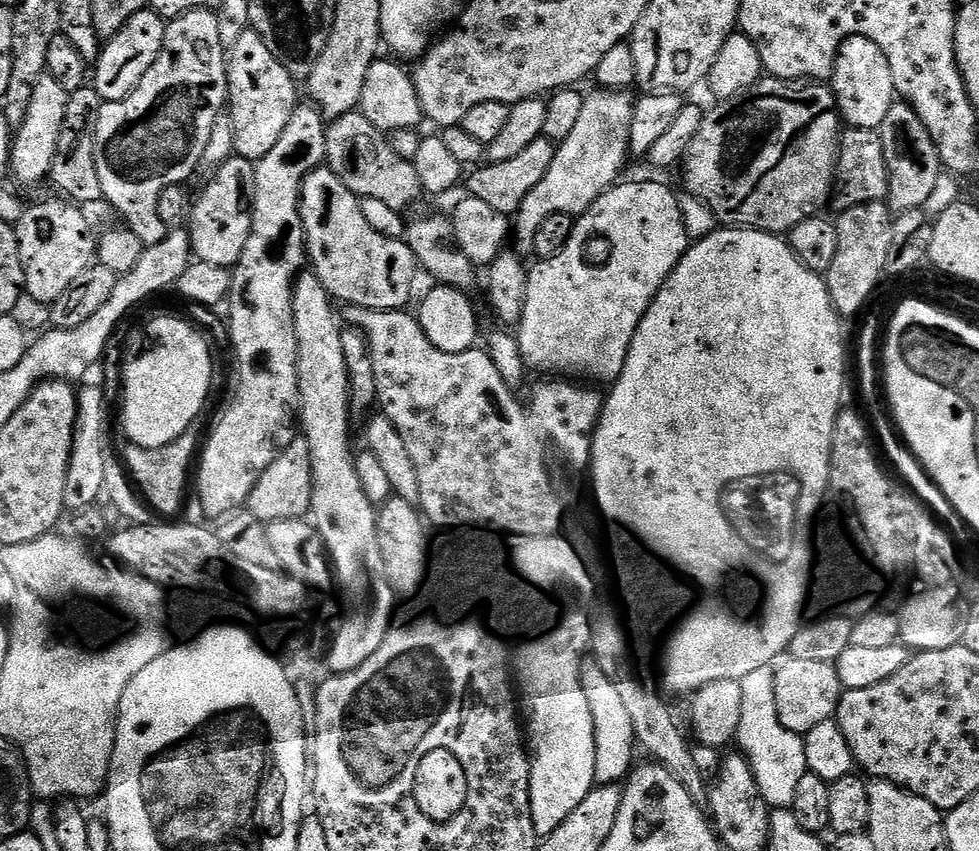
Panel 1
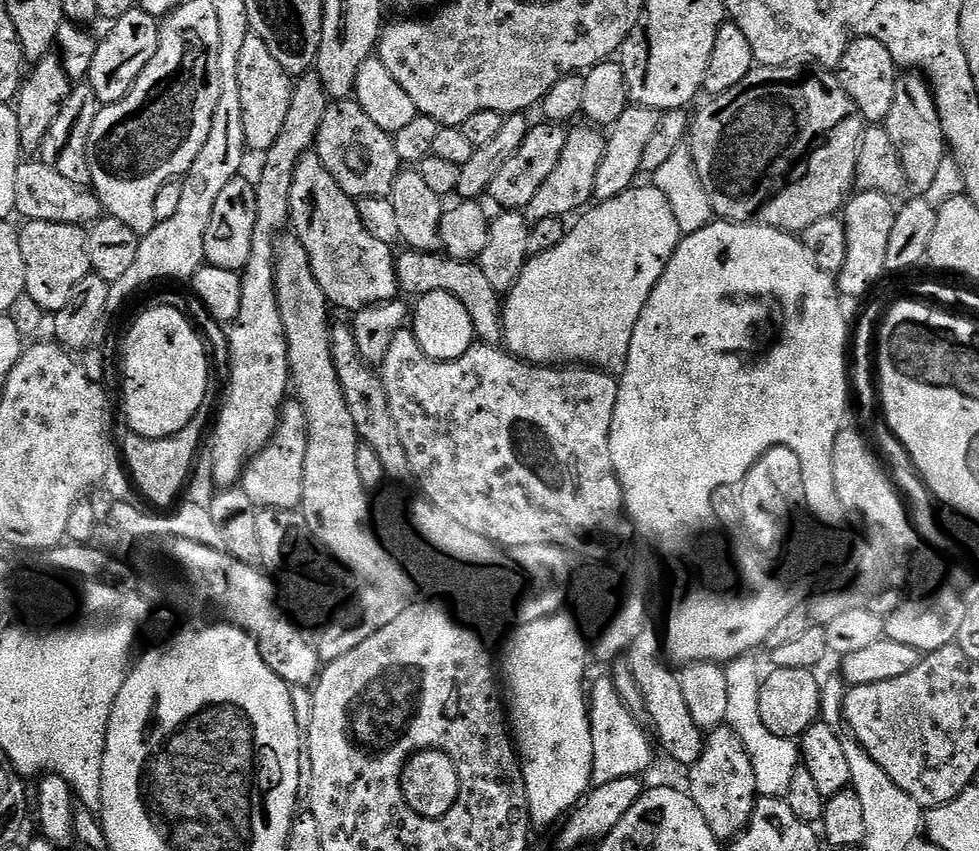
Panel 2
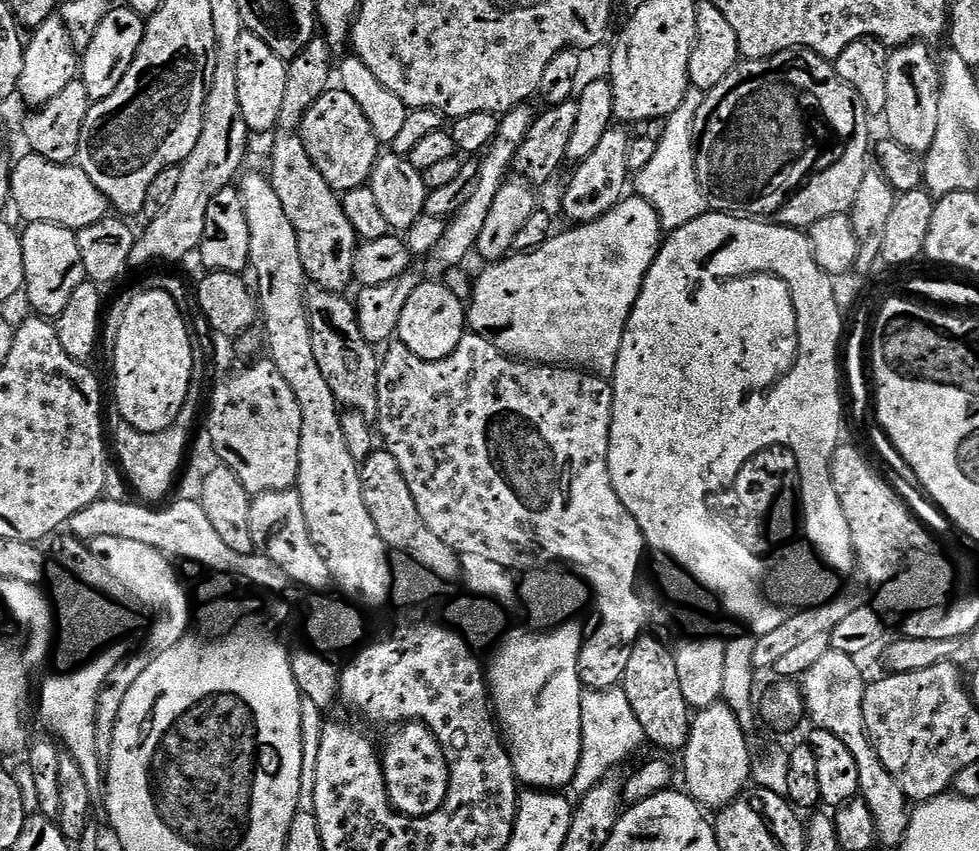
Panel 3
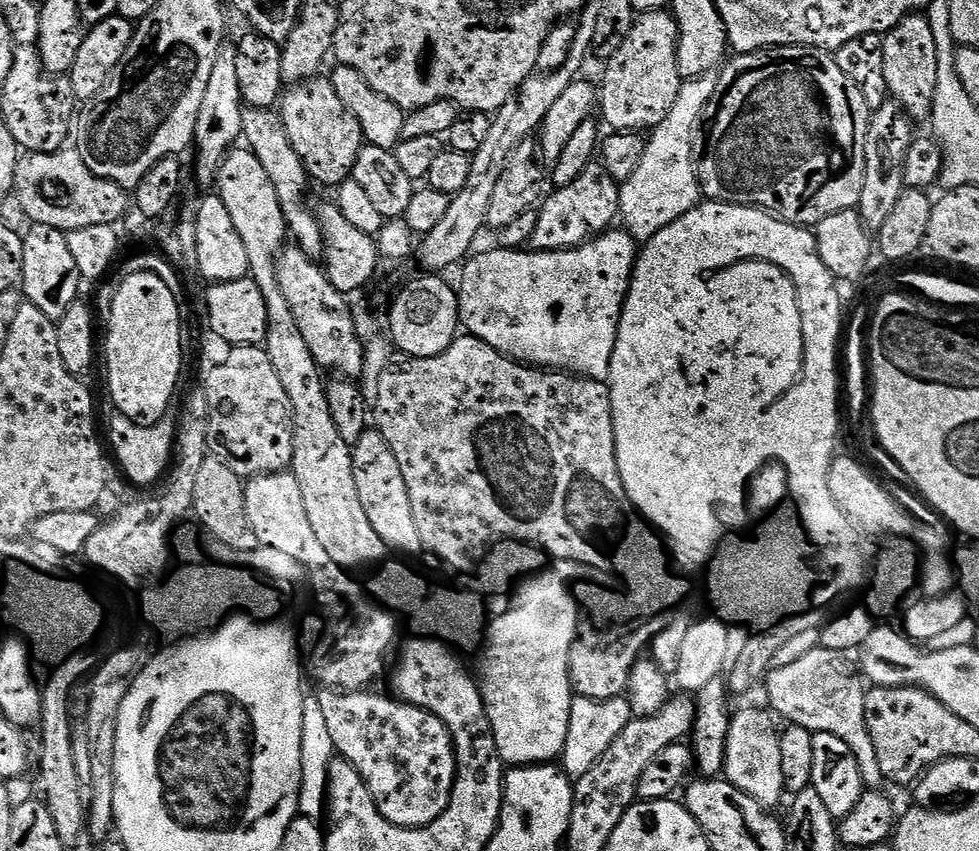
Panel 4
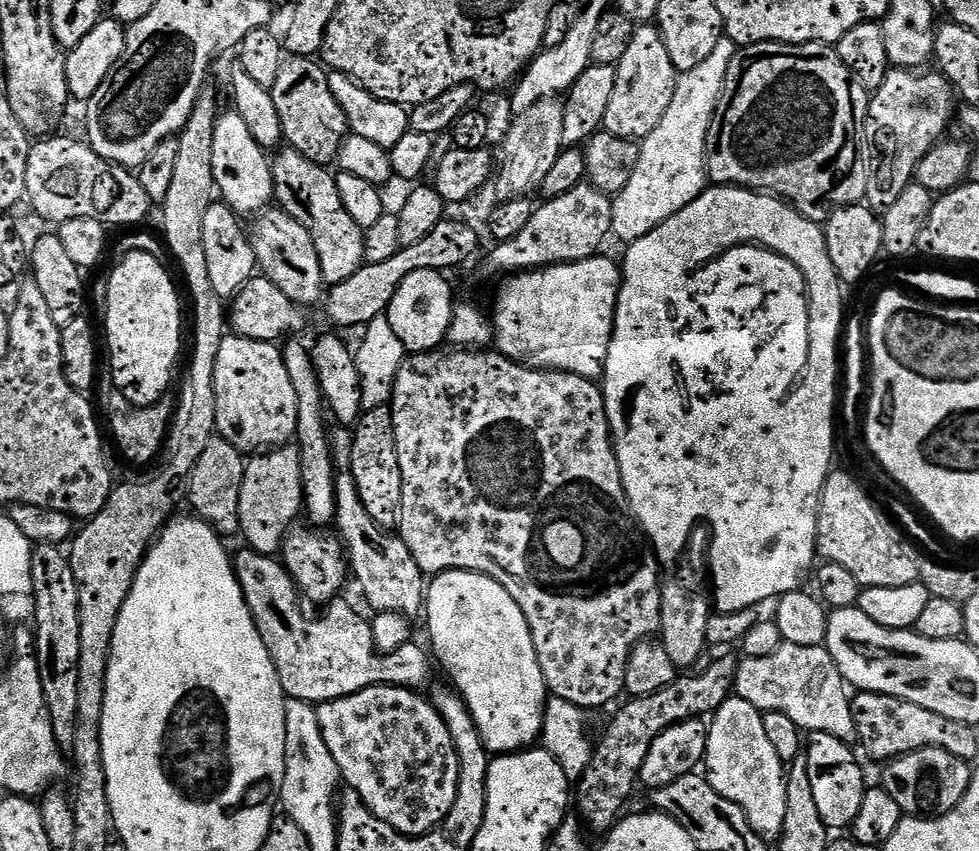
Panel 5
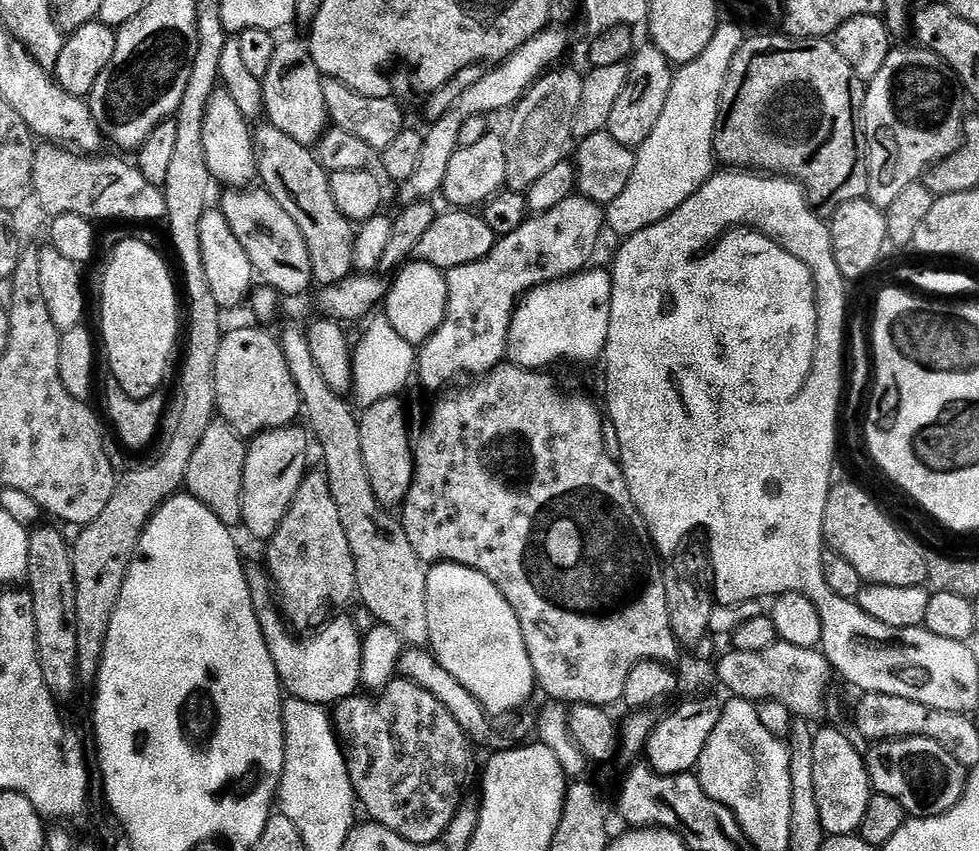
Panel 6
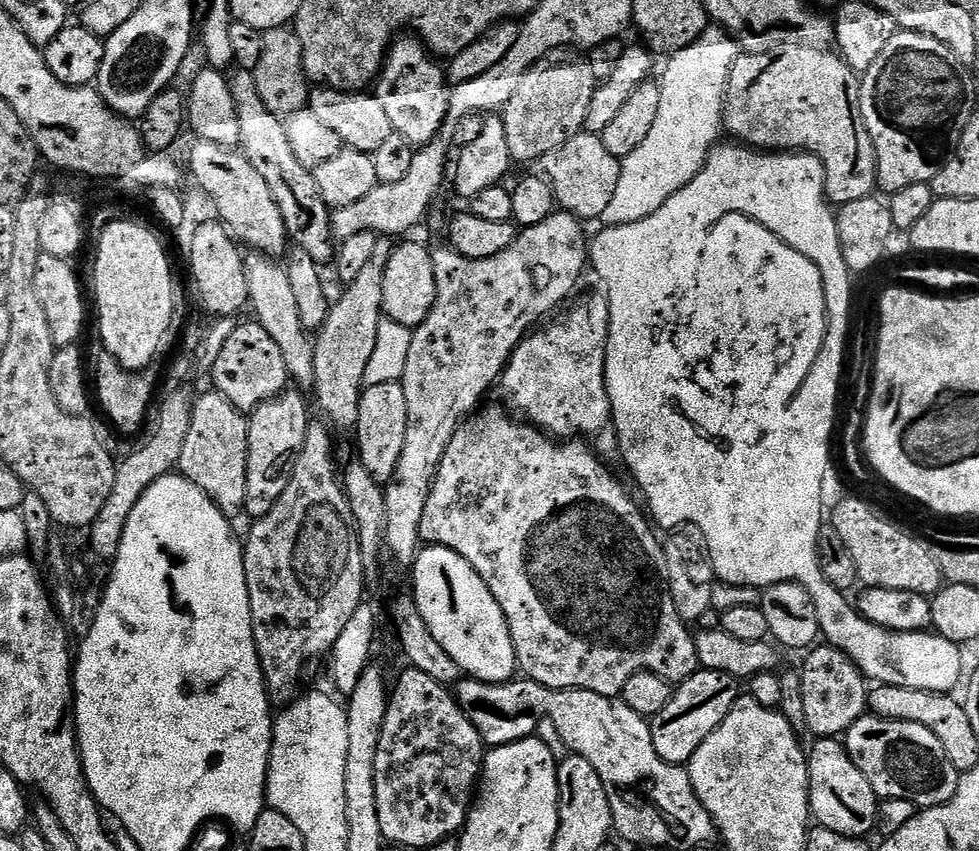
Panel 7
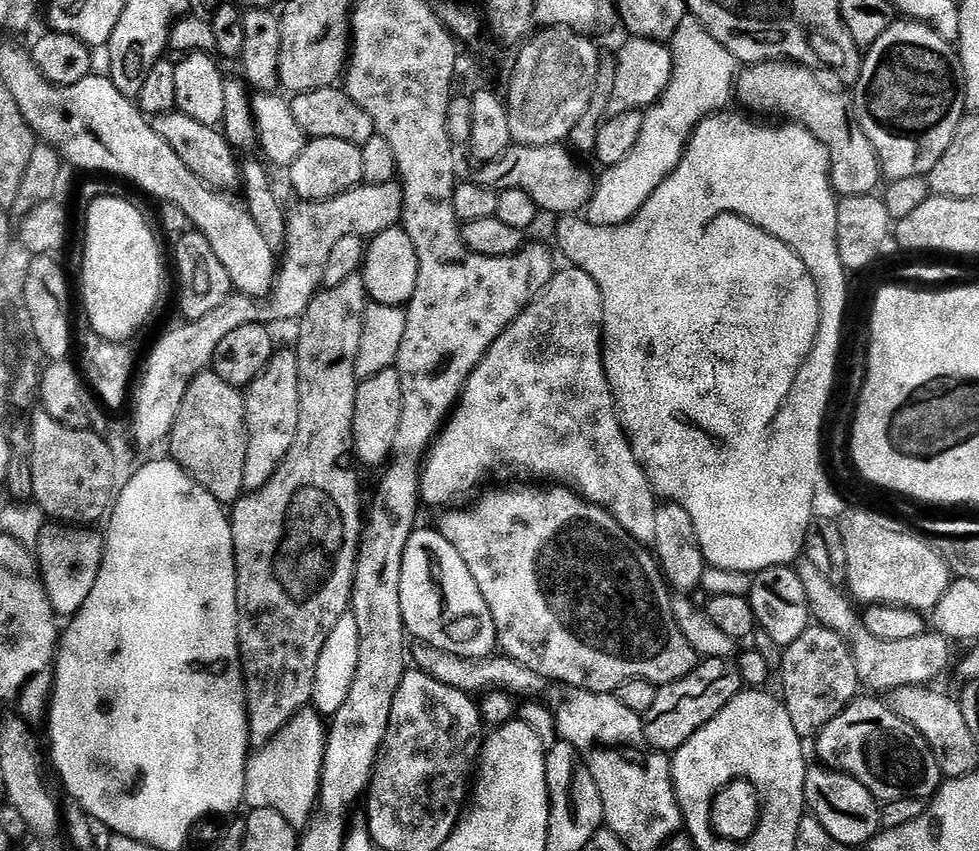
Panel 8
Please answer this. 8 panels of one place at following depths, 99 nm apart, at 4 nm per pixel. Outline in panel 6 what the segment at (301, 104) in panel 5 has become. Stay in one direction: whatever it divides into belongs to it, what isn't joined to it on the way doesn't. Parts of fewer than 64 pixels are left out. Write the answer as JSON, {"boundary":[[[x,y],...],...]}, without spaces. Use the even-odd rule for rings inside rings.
{"boundary":[[[281,39],[276,45],[274,56],[270,58],[270,68],[263,78],[263,115],[282,134],[290,134],[294,142],[315,145],[329,127],[326,97],[322,95],[325,77],[320,75],[318,66],[312,60],[307,43],[300,40]]]}

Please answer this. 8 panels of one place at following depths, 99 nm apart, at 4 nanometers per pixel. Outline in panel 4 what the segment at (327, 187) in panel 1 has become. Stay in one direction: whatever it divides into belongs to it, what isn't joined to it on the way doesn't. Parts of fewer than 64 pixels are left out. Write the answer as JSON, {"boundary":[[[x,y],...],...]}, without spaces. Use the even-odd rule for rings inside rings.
{"boundary":[[[245,107],[244,110],[244,135],[247,147],[266,166],[266,174],[270,174],[270,182],[274,182],[274,190],[278,190],[278,198],[282,202],[284,216],[288,220],[288,227],[294,233],[295,243],[300,249],[313,258],[325,255],[326,241],[324,230],[320,227],[317,213],[312,212],[304,205],[304,191],[310,185],[310,177],[304,168],[298,150],[290,142],[290,134],[282,122],[279,111],[271,108]]]}

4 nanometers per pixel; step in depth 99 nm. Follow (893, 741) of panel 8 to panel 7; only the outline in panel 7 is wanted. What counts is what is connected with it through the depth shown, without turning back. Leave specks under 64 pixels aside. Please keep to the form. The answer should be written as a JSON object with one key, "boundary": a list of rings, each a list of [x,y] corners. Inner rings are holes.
{"boundary":[[[865,714],[848,727],[842,743],[880,800],[906,798],[906,802],[914,802],[917,810],[923,810],[950,802],[958,790],[961,773],[946,758],[942,742],[926,726],[918,726],[918,722],[884,720]]]}

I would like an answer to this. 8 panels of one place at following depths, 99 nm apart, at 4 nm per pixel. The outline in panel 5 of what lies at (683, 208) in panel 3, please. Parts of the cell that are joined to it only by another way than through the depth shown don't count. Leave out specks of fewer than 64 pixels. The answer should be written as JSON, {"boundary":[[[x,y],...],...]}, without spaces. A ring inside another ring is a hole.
{"boundary":[[[727,38],[718,42],[714,50],[710,53],[710,58],[706,62],[694,66],[694,70],[681,72],[676,77],[676,89],[674,98],[670,98],[670,107],[666,114],[662,114],[662,122],[654,126],[654,134],[650,134],[640,144],[640,157],[638,166],[634,166],[634,174],[630,174],[630,182],[622,191],[615,193],[612,201],[612,230],[611,235],[617,236],[624,246],[633,244],[638,238],[650,234],[650,230],[666,222],[682,206],[690,206],[694,198],[698,198],[704,193],[706,185],[709,183],[708,171],[704,165],[704,155],[706,154],[706,134],[710,130],[710,122],[714,118],[714,110],[718,106],[718,98],[724,89],[724,79],[730,70],[730,62],[735,58],[738,45]]]}

